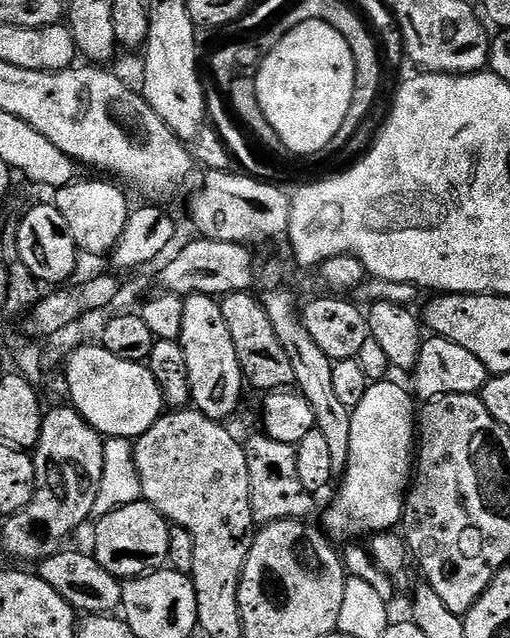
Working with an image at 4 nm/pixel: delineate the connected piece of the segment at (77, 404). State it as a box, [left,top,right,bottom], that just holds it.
[64,344,165,442]

